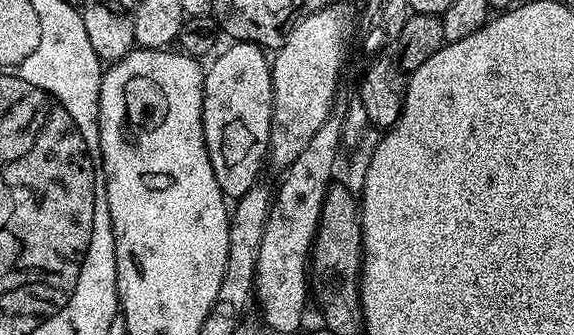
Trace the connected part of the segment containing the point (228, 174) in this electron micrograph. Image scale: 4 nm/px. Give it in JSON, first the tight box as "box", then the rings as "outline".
{"box":[203,41,273,201],"outline":[[[238,41],[232,42],[227,46],[231,47],[225,48],[221,53],[219,51],[210,60],[210,62],[212,61],[211,67],[209,63],[203,77],[203,132],[205,133],[205,145],[209,153],[209,161],[213,165],[213,177],[217,177],[217,185],[221,185],[224,196],[228,200],[234,201],[240,199],[249,188],[256,186],[260,182],[259,170],[262,169],[263,163],[265,167],[265,160],[268,158],[271,145],[269,133],[271,132],[271,122],[273,121],[273,85],[271,84],[271,59],[264,48],[259,47],[256,43],[241,43]]]}

